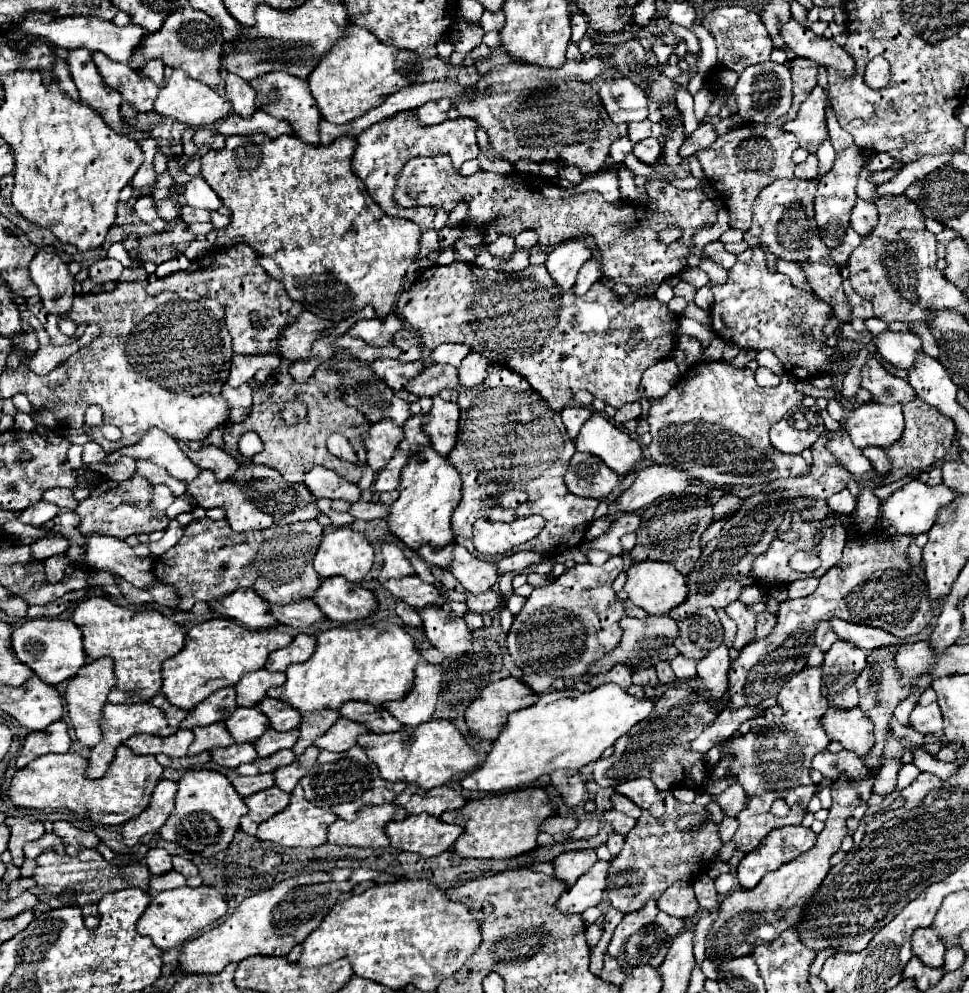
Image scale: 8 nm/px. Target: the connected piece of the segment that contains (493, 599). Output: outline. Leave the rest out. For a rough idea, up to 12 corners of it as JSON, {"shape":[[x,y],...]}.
{"shape":[[496,590],[468,594],[470,612],[484,614],[502,604]]}

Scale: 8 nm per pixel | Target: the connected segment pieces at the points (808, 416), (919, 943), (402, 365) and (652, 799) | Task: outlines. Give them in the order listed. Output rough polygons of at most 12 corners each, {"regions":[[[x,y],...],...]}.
{"regions":[[[792,408],[770,430],[786,454],[810,448],[824,430],[818,408]],[[934,928],[912,934],[912,954],[928,968],[944,966],[946,946]],[[372,362],[374,372],[402,390],[424,370],[424,362]],[[648,778],[628,780],[616,790],[654,818],[664,798]]]}

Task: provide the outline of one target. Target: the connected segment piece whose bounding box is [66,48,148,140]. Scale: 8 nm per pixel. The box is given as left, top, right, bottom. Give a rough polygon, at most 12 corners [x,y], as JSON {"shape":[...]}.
{"shape":[[90,50],[68,52],[72,80],[82,100],[102,110],[112,130],[148,138],[118,120],[122,98],[102,88]]}

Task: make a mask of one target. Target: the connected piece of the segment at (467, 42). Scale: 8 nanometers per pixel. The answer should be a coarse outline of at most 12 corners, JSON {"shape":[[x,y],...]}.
{"shape":[[464,24],[450,63],[460,66],[482,42],[484,30],[478,24]]}

